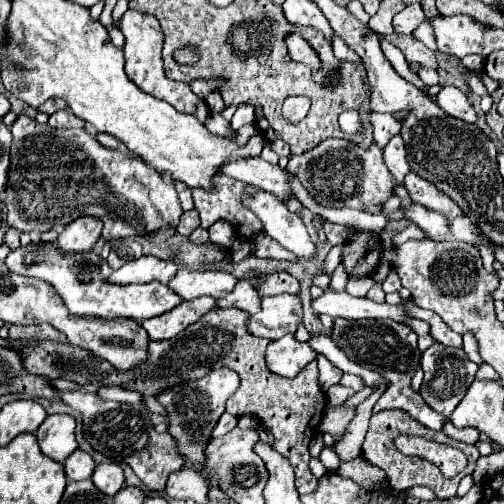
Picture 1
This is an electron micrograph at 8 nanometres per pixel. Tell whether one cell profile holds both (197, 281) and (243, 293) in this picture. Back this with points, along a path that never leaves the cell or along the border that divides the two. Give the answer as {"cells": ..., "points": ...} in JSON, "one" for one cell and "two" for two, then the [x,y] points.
{"cells":"two","points":[[218,299],[225,298],[228,294],[230,294],[230,292],[232,292],[232,290],[236,287],[236,284],[239,282],[239,279]]}

